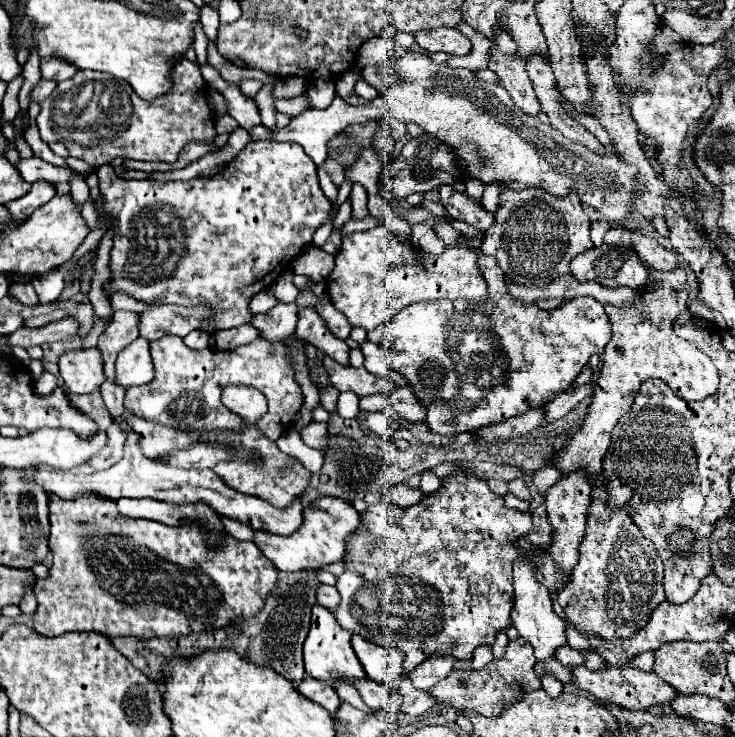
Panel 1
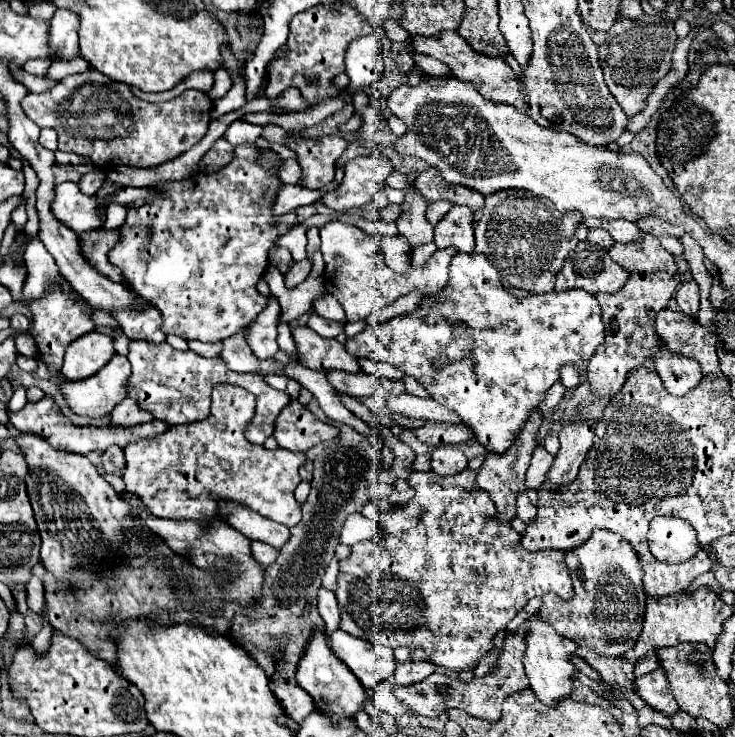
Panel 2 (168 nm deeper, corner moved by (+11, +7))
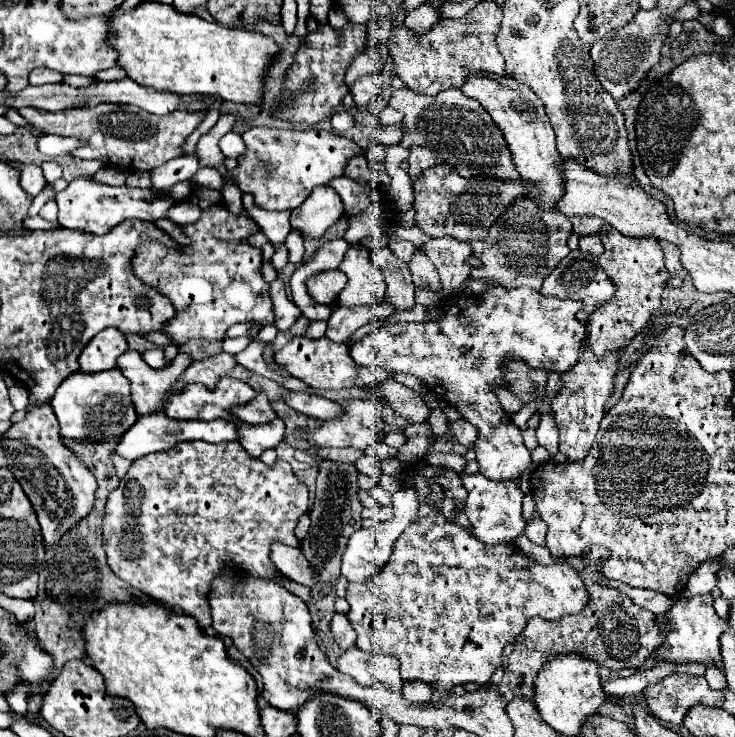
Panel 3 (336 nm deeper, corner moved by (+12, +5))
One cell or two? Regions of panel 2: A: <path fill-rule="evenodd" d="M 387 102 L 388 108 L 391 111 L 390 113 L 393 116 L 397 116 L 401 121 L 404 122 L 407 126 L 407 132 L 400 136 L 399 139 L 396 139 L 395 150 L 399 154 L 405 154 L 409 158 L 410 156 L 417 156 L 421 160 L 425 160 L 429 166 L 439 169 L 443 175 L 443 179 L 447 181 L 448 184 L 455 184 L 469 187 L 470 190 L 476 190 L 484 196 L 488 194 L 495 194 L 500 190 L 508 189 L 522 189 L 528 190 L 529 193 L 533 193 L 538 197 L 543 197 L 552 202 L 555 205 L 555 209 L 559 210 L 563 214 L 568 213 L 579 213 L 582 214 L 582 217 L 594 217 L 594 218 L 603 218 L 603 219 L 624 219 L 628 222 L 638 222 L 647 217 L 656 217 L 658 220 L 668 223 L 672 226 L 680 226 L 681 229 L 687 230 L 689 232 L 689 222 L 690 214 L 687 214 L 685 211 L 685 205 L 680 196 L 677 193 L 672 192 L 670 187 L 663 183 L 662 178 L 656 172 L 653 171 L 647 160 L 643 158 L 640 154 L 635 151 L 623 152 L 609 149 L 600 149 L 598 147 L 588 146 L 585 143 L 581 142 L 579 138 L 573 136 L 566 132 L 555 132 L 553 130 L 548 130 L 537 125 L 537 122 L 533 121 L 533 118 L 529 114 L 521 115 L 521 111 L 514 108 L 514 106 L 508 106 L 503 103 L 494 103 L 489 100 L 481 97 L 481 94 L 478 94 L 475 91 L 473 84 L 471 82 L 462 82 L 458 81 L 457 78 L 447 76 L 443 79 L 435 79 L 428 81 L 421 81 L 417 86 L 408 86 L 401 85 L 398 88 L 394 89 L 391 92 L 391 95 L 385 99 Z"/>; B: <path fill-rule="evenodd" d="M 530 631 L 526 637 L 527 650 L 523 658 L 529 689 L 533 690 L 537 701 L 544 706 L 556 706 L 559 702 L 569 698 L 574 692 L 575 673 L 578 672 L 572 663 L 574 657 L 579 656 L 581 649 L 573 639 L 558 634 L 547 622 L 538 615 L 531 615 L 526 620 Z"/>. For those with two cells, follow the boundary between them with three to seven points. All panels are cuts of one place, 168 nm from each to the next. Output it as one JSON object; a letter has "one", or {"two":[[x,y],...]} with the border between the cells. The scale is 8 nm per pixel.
{"A":"one","B":"one"}

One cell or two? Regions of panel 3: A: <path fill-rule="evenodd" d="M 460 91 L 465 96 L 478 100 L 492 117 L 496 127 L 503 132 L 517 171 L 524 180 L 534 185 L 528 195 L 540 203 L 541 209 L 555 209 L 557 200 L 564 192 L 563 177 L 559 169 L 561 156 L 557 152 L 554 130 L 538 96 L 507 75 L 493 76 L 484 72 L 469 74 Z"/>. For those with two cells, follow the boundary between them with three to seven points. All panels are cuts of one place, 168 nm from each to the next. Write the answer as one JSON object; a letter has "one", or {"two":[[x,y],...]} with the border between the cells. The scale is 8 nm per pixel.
{"A":"one"}

